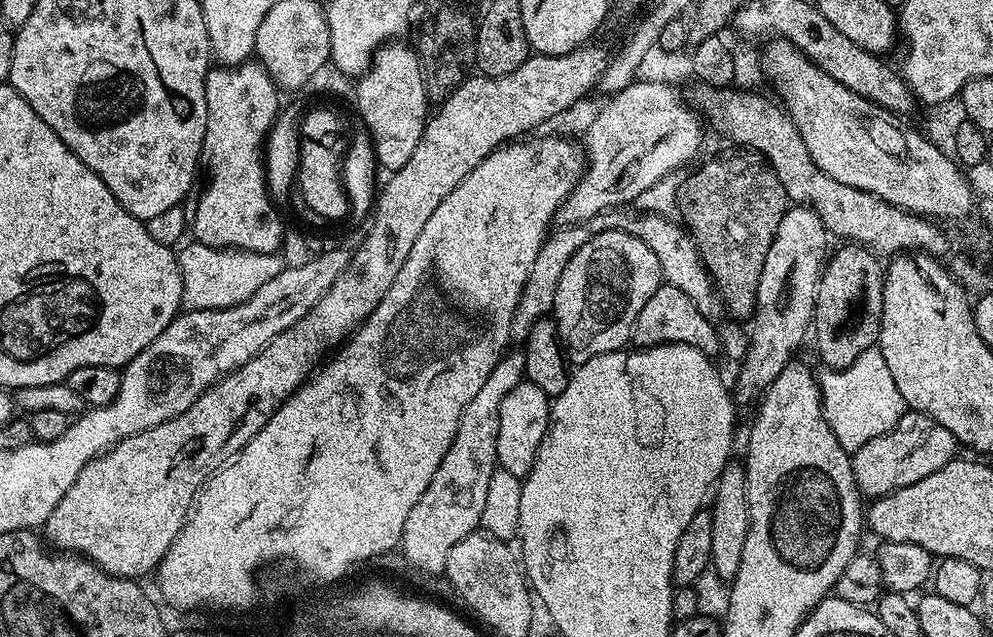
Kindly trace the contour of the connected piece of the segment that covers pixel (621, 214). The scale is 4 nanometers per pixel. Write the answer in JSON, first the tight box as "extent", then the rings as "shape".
{"extent":[512,206,726,341],"shape":[[[617,206],[599,212],[594,218],[583,220],[580,224],[566,224],[557,227],[545,239],[544,245],[538,252],[538,258],[534,260],[534,267],[530,270],[530,278],[526,278],[526,286],[522,290],[516,307],[512,335],[517,341],[527,340],[528,331],[536,324],[536,321],[545,319],[549,315],[554,306],[554,294],[558,290],[558,280],[562,278],[562,270],[566,270],[566,264],[570,262],[570,258],[574,258],[576,251],[586,242],[590,242],[590,238],[610,230],[634,234],[634,238],[638,238],[638,242],[646,242],[646,246],[650,246],[650,250],[654,250],[654,258],[658,258],[663,279],[670,286],[678,286],[678,290],[682,290],[682,294],[686,294],[686,298],[690,298],[690,302],[694,302],[694,306],[698,306],[698,310],[702,310],[706,319],[716,322],[721,319],[720,315],[725,315],[726,309],[721,303],[721,297],[704,266],[691,233],[675,219],[657,212],[641,212],[632,206]]]}

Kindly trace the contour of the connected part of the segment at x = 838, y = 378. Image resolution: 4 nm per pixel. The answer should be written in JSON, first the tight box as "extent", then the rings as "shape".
{"extent":[818,347,906,454],"shape":[[[879,347],[868,348],[850,366],[821,373],[818,383],[820,395],[824,397],[824,417],[840,445],[850,454],[857,452],[870,438],[890,431],[906,411],[902,394],[898,394],[898,386],[894,386],[894,378]]]}

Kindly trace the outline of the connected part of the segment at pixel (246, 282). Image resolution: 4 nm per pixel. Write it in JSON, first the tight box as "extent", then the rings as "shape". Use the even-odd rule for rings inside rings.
{"extent":[178,242,286,310],"shape":[[[199,242],[191,243],[185,243],[178,252],[184,291],[183,307],[188,310],[218,310],[238,306],[286,267],[285,261],[280,261],[281,257],[275,252],[239,252],[236,248],[211,248]]]}

